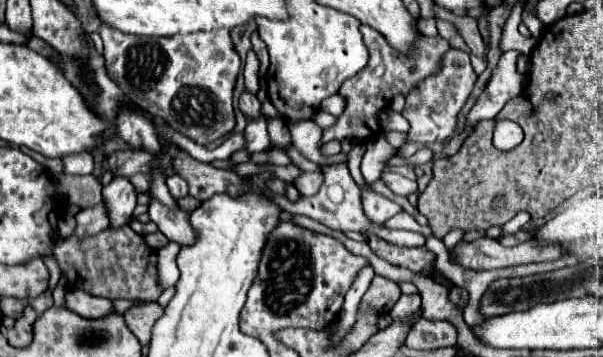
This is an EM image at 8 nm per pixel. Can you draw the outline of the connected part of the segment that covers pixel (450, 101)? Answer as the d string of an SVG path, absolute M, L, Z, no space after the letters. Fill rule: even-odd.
M450 49L444 55L440 71L434 77L422 81L420 87L416 89L416 93L412 93L412 97L406 97L408 107L402 115L410 123L408 141L418 141L422 145L446 141L456 129L456 115L462 109L466 97L470 95L474 83L476 83L476 73L470 65L468 53L464 53L460 49Z

